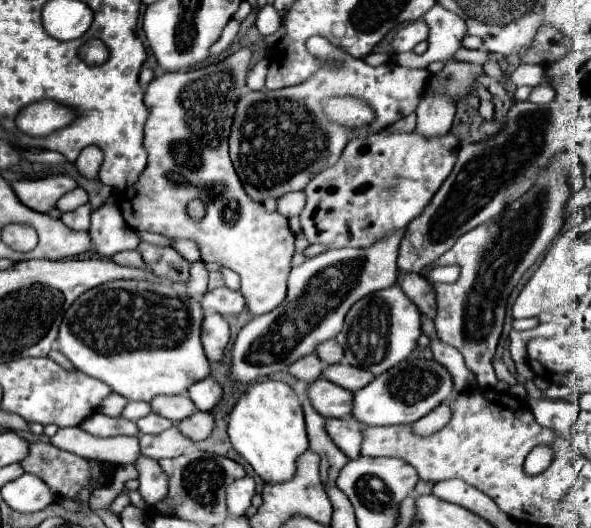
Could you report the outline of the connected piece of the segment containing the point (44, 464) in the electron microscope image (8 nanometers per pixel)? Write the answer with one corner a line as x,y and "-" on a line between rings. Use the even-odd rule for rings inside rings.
33,442
29,456
21,462
25,472
39,476
54,493
75,499
81,486
91,484
91,468
85,458
59,450
49,442

